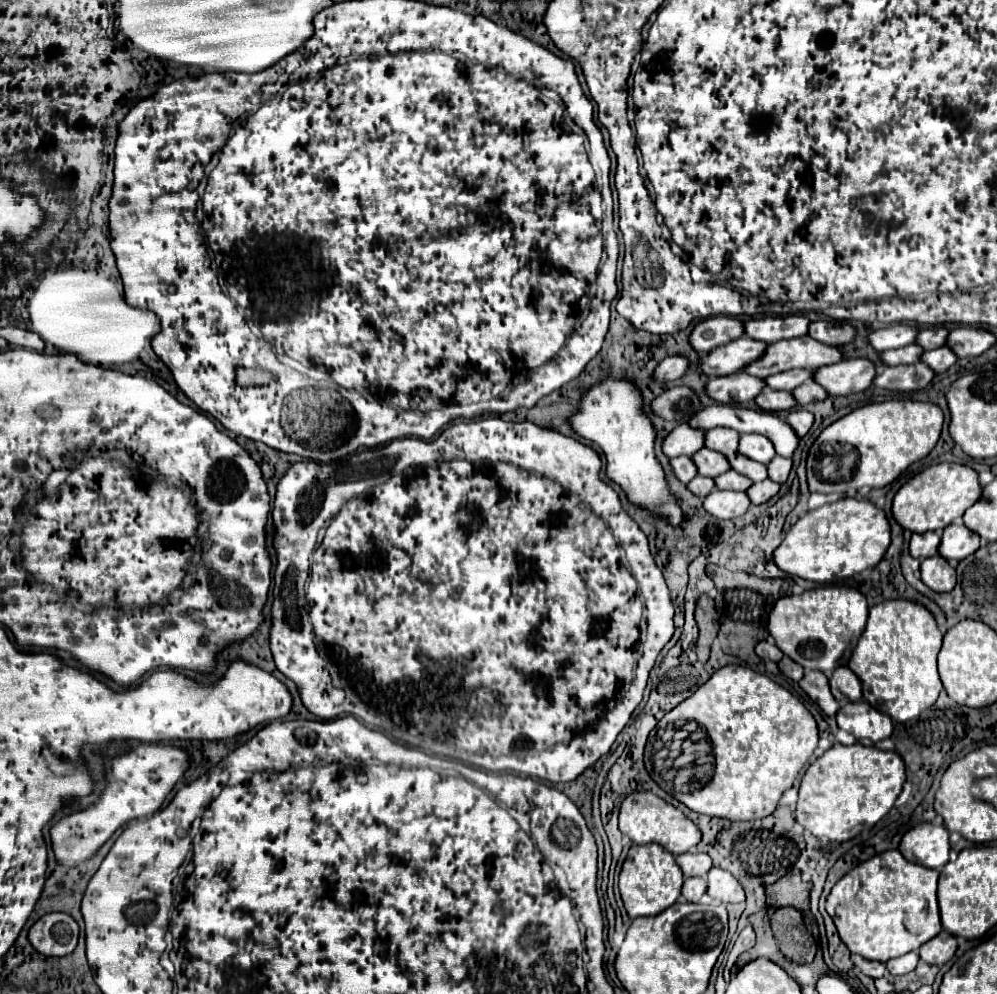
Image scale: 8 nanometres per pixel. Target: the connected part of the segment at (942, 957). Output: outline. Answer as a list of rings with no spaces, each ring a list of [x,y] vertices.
[[[943,929],[937,937],[927,941],[919,949],[919,957],[929,965],[945,965],[955,955],[955,949],[957,949],[957,939]]]

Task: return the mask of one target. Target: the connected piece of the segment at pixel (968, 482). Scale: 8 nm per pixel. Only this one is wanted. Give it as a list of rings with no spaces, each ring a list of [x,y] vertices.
[[[937,463],[927,467],[909,479],[893,499],[893,517],[897,523],[913,533],[939,531],[945,529],[953,519],[963,517],[963,513],[981,499],[979,473],[961,463]]]

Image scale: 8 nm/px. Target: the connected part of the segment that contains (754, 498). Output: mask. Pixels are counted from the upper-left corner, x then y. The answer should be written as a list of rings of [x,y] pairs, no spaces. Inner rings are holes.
[[[765,479],[761,483],[753,483],[747,489],[747,495],[749,495],[753,505],[761,505],[761,503],[767,503],[771,497],[775,497],[779,493],[779,489],[781,489],[779,483],[773,483],[771,479]]]

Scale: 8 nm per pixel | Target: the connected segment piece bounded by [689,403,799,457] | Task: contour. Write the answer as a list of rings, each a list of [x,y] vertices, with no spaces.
[[[715,403],[711,407],[701,409],[689,421],[689,425],[705,429],[705,431],[715,429],[715,427],[729,427],[729,429],[735,429],[739,433],[761,433],[761,435],[773,439],[773,445],[777,447],[777,455],[783,455],[783,457],[793,457],[795,449],[799,447],[799,435],[797,435],[797,431],[783,417],[779,417],[775,413],[767,413],[767,411],[757,411],[757,409],[747,409],[747,407],[737,407],[737,405]]]

